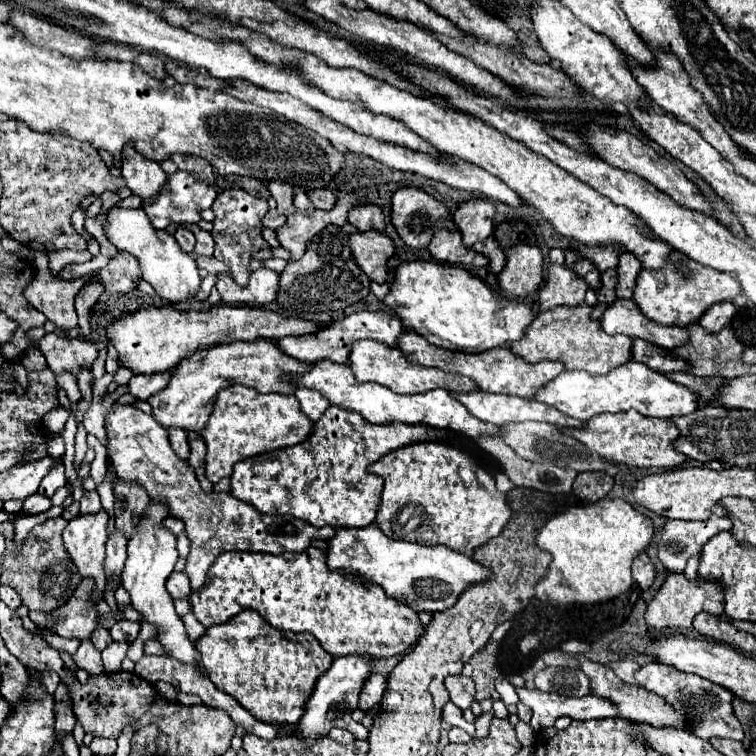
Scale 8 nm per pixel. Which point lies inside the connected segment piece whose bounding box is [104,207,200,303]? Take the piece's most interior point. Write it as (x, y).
(174, 275)

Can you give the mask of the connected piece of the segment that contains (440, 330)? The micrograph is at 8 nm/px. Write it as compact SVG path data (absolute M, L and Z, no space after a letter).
M428 261L400 265L384 303L406 323L406 327L426 337L432 345L464 353L482 353L520 341L526 335L526 327L536 317L532 307L492 291L476 273L464 267Z

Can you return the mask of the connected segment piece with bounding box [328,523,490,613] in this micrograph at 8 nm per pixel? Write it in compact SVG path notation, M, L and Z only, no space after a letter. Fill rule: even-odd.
M376 523L360 529L338 529L328 545L330 571L344 569L348 573L362 575L364 579L378 583L386 595L408 603L418 613L444 611L452 607L468 587L490 579L490 571L486 567L454 549L426 547L410 541L392 541L386 539L382 531L378 531Z

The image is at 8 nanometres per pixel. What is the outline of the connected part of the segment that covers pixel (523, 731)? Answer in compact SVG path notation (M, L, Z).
M518 721L518 723L514 725L514 729L516 729L516 737L518 737L518 741L520 741L522 747L528 747L528 745L534 743L534 729L532 729L528 723Z

